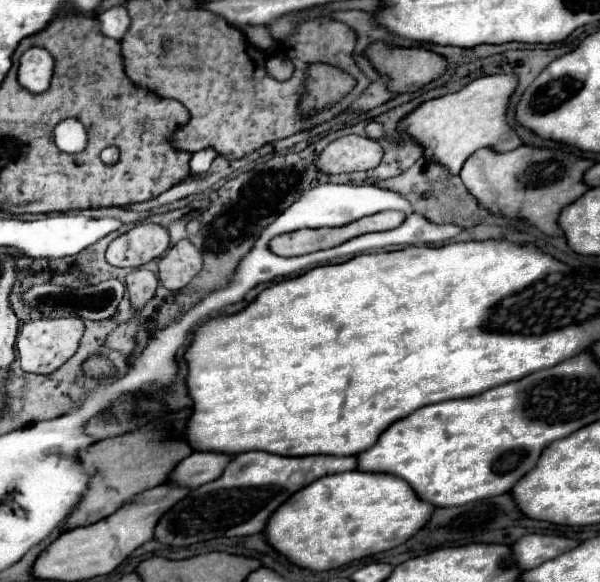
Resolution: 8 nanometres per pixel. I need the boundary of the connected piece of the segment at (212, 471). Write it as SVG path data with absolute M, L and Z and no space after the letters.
M193 452L173 472L173 478L169 482L173 484L189 484L191 488L199 488L205 482L211 482L225 472L229 460L233 460L233 454L225 452Z

